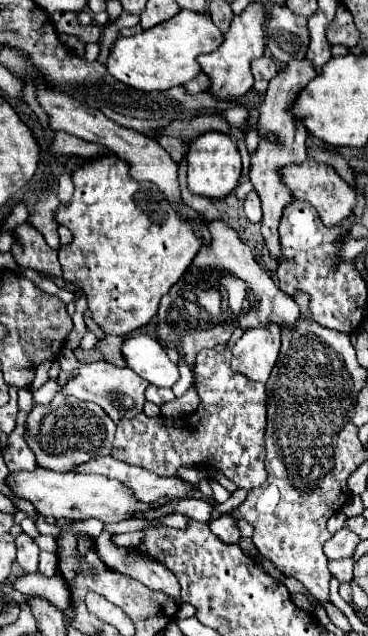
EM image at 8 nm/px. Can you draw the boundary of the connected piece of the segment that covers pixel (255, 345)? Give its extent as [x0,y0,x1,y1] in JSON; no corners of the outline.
[231,323,281,383]

